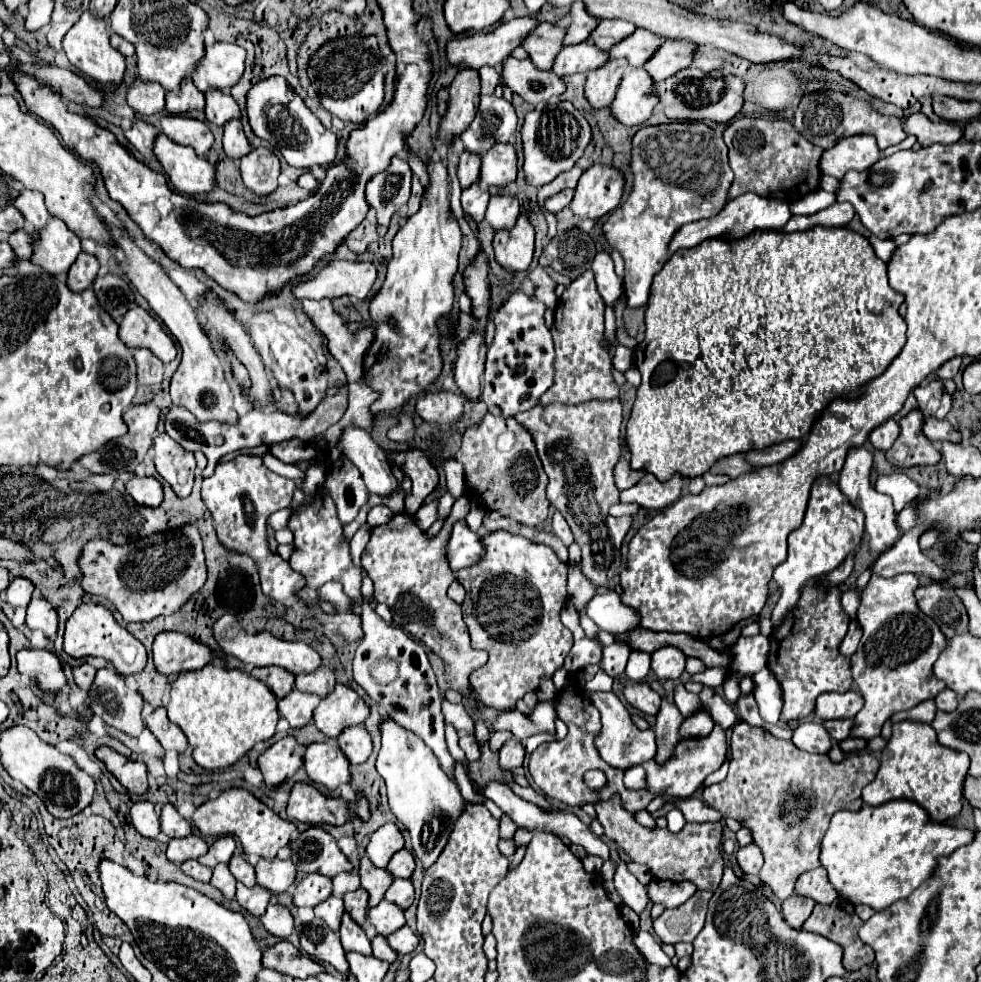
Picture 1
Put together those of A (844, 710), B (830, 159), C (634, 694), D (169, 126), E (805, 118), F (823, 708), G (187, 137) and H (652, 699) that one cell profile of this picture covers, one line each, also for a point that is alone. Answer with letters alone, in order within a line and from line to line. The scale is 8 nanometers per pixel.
A F
B
C H
D G
E

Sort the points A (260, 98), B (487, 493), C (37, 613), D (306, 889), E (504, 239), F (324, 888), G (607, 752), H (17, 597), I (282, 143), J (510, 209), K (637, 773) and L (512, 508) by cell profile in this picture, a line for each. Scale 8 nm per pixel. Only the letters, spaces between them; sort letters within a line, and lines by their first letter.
A I
B L
C
D F
E
G
H
J
K

